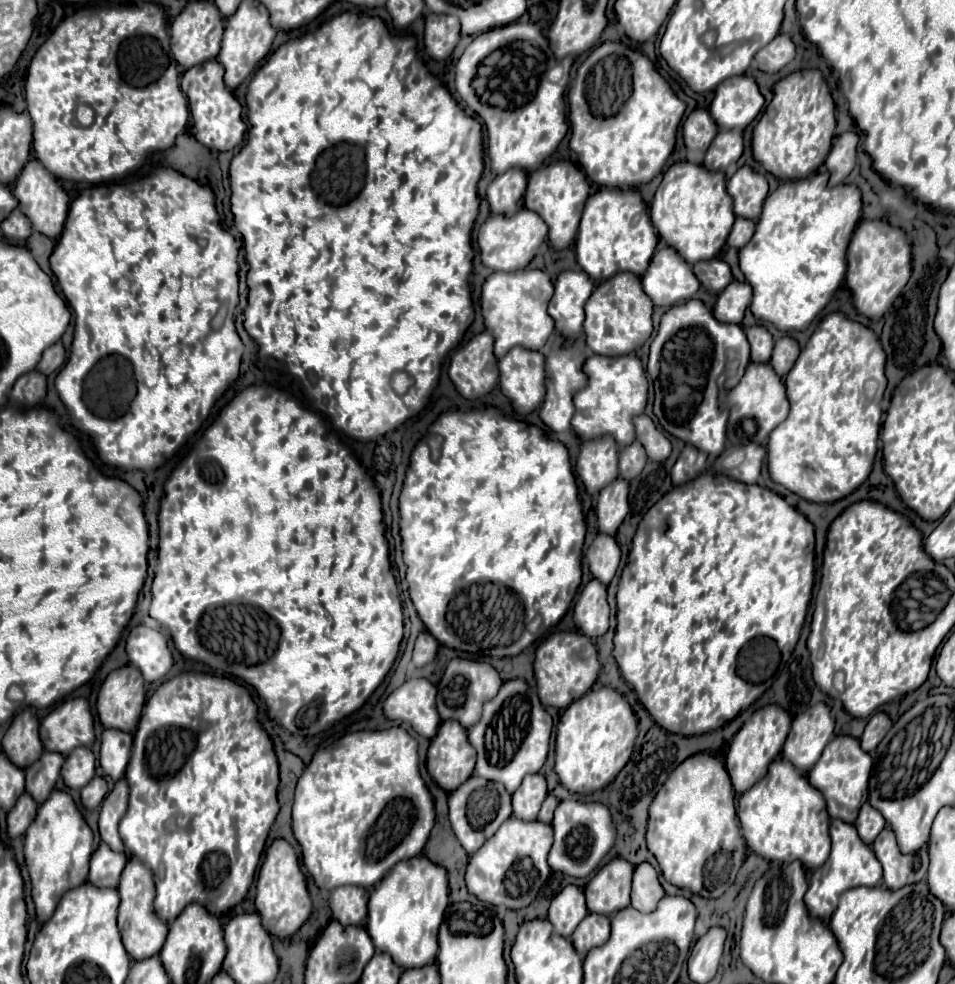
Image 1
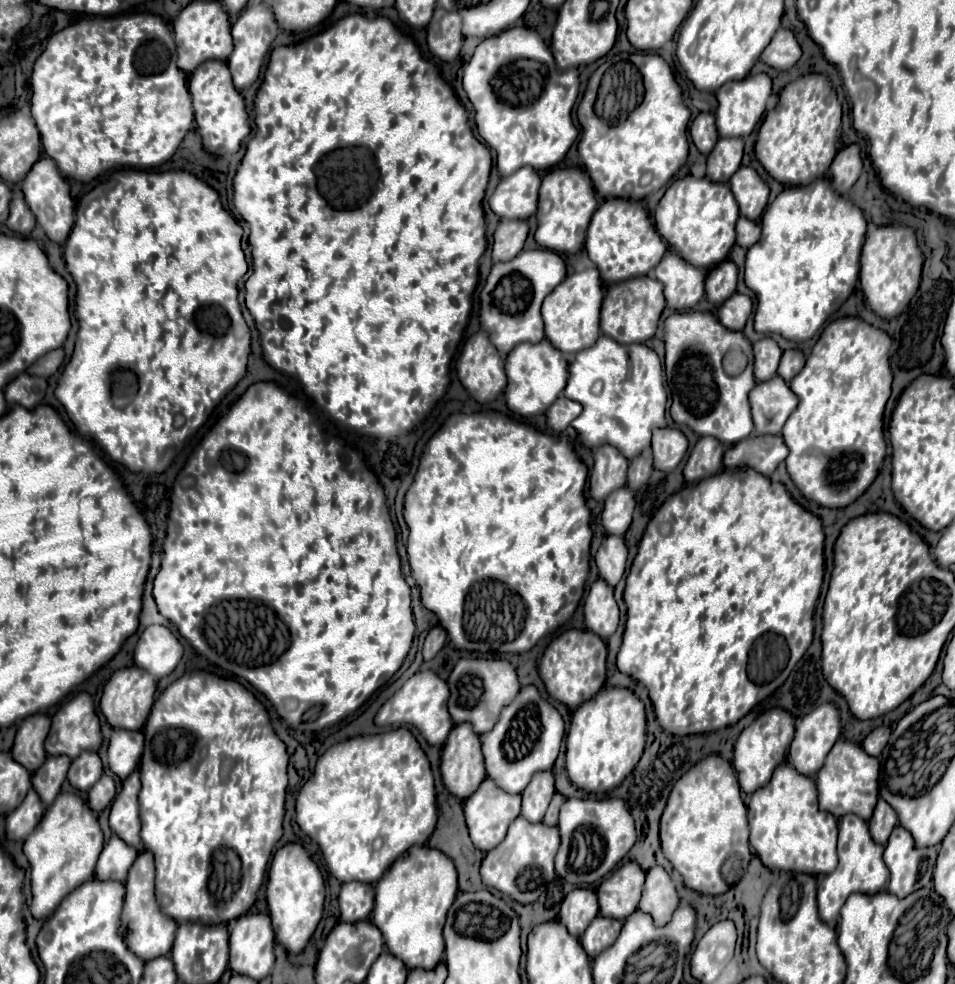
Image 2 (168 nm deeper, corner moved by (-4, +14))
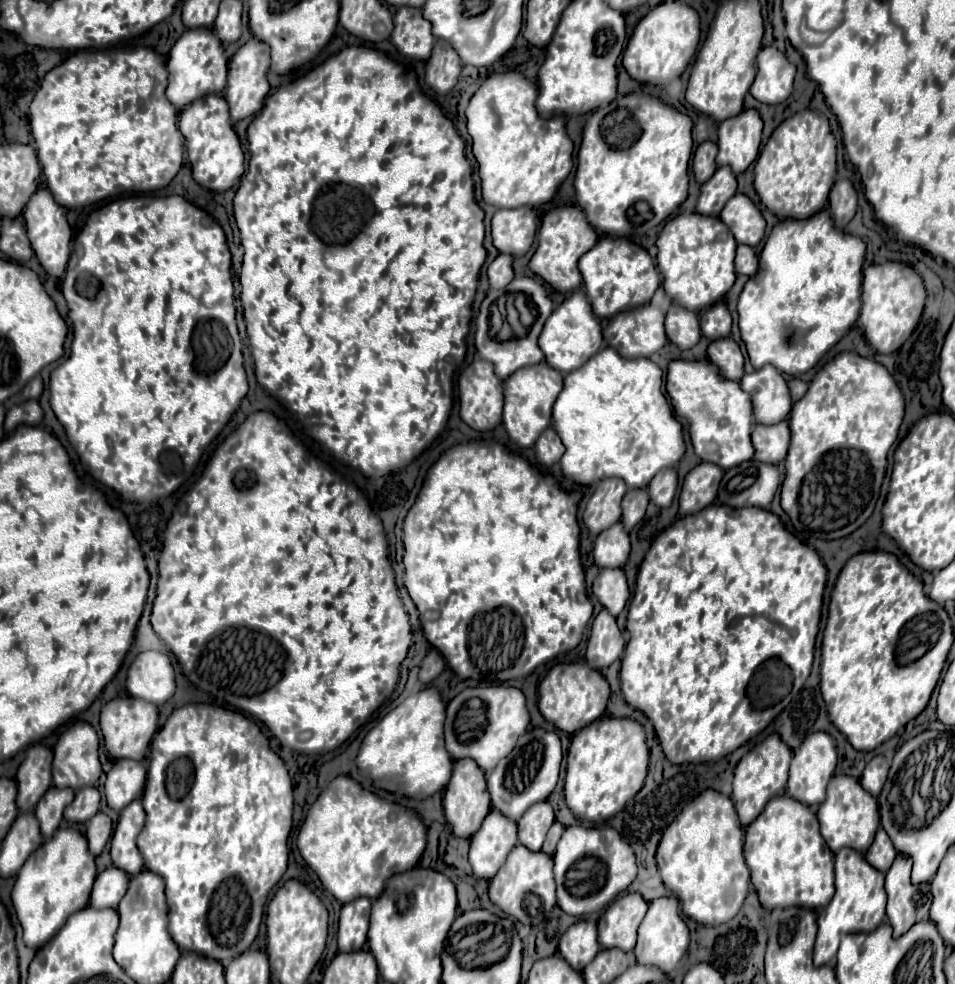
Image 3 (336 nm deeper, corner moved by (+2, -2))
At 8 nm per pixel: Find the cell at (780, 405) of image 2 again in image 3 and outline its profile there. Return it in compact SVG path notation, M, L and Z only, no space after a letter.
M780 420L780 422L770 424L770 426L754 424L752 444L754 444L754 450L756 450L754 452L756 460L780 464L786 458L788 444L790 444L788 420Z

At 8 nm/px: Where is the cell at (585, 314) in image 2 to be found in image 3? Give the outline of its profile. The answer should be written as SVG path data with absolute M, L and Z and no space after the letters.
M574 290L572 294L568 294L564 298L564 302L560 306L554 308L554 312L550 314L550 318L544 324L538 346L546 356L546 364L550 364L550 368L560 370L560 372L572 372L572 370L580 368L600 350L602 326L600 326L598 318L594 316L590 302L582 290Z

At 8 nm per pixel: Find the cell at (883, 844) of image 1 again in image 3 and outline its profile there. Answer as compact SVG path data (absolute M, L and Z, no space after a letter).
M898 854L890 870L886 872L886 894L888 906L886 916L894 930L894 938L906 932L914 922L928 920L928 908L932 902L932 894L928 884L912 884L910 882L912 860L906 854Z

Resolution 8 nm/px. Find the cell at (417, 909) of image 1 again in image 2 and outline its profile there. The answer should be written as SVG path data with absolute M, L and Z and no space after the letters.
M414 846L402 854L376 884L376 904L372 910L372 922L382 932L392 956L400 958L408 968L436 968L444 954L444 920L456 892L456 868L446 854L430 846Z

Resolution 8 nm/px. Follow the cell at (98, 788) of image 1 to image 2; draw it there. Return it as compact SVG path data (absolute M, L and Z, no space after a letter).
M102 776L94 788L88 792L88 804L90 808L100 814L112 800L114 800L114 794L116 794L116 788L114 788L114 782L110 776Z

